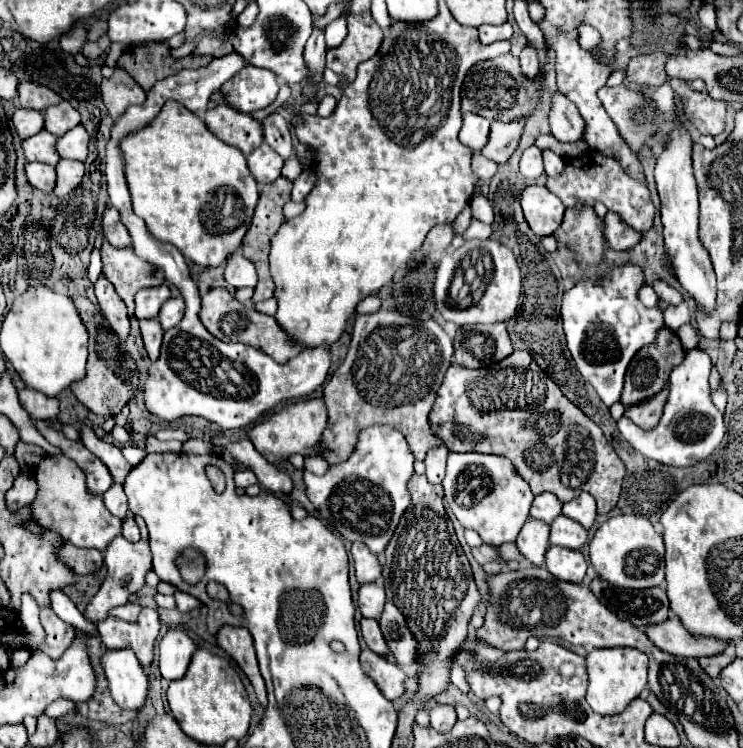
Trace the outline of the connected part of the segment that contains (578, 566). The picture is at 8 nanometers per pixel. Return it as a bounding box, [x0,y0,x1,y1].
[546,546,586,584]

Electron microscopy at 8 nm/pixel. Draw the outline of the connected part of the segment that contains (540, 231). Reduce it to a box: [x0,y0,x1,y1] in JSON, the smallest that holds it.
[520,186,566,238]

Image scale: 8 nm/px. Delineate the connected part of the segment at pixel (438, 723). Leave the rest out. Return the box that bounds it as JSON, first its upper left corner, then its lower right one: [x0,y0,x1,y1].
[430,704,456,732]

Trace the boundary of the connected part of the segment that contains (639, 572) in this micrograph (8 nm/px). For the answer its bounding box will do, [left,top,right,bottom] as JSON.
[590,516,664,590]

